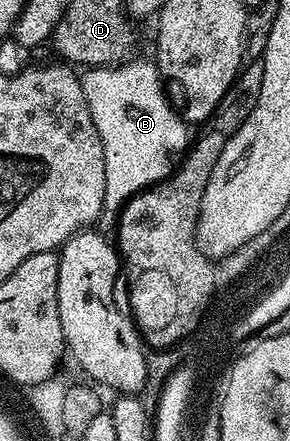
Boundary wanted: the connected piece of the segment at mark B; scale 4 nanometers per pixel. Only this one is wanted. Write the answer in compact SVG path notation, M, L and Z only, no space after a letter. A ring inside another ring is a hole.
M129 58L111 67L85 70L80 80L82 93L86 93L86 105L90 105L90 117L94 117L94 129L98 129L98 137L102 137L102 153L106 157L106 197L104 211L98 220L101 228L108 227L111 223L113 226L117 222L124 204L133 195L139 195L141 191L147 191L167 179L190 146L189 124L184 122L177 108L175 111L168 104L164 87L160 84L162 72L159 66L151 58L136 58Z

